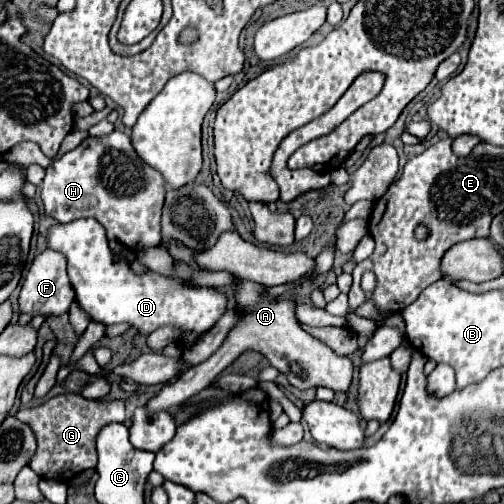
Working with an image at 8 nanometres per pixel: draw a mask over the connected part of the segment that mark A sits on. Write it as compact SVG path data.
M306 275L296 282L275 286L275 288L265 288L265 286L259 286L259 284L249 282L249 280L247 282L237 280L237 284L239 284L239 288L237 288L237 304L245 312L243 322L239 322L235 326L235 330L231 330L231 336L227 336L227 340L223 342L219 352L215 352L205 362L201 362L201 364L193 366L191 370L187 370L185 374L181 374L177 378L177 382L163 386L163 390L145 404L147 416L155 418L159 412L171 412L171 408L175 408L181 402L185 402L187 398L199 394L245 350L261 352L271 362L271 366L279 368L289 378L289 382L299 390L307 390L307 388L313 388L313 386L315 388L317 386L327 386L327 388L331 388L335 392L337 390L347 392L347 388L351 384L351 374L353 374L351 360L347 356L337 356L323 342L319 342L317 338L307 334L301 328L301 324L299 324L299 320L295 316L295 302L281 296L283 292L296 288L308 278L309 276Z

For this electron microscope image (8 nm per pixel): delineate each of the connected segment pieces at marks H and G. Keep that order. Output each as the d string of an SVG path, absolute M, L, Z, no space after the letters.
M113 130L107 136L89 136L83 140L75 150L65 152L61 158L57 158L51 166L46 168L46 174L41 184L41 200L45 206L45 212L55 218L57 222L71 222L77 218L95 218L99 220L109 240L119 240L121 244L133 248L133 252L157 246L161 242L161 208L165 200L165 180L155 172L151 166L143 164L139 160L137 152L131 146L131 140L127 134Z
M77 392L59 394L37 408L23 408L15 414L21 422L31 424L37 438L37 452L31 458L31 468L41 478L69 480L79 472L95 466L95 436L101 428L101 420L125 420L125 402L119 398L87 400Z

